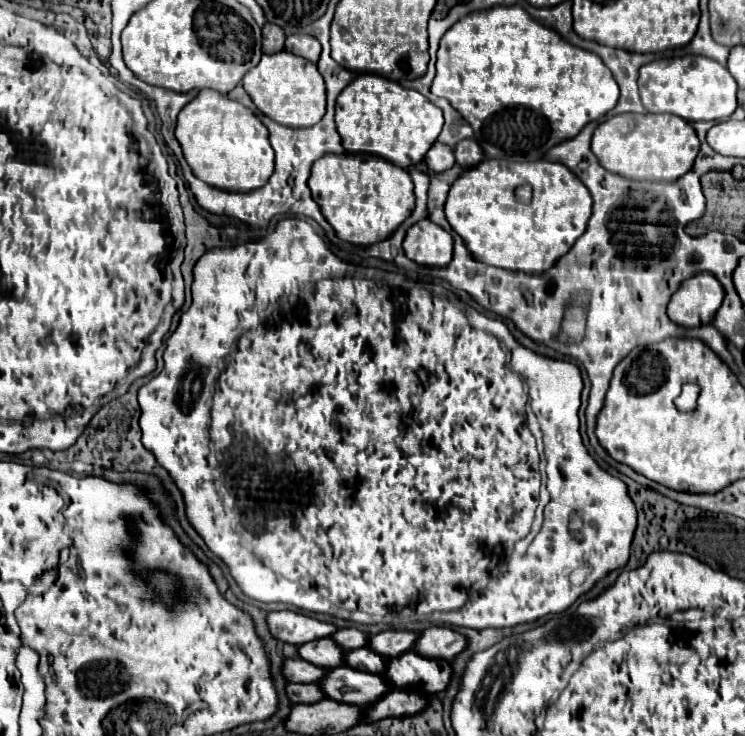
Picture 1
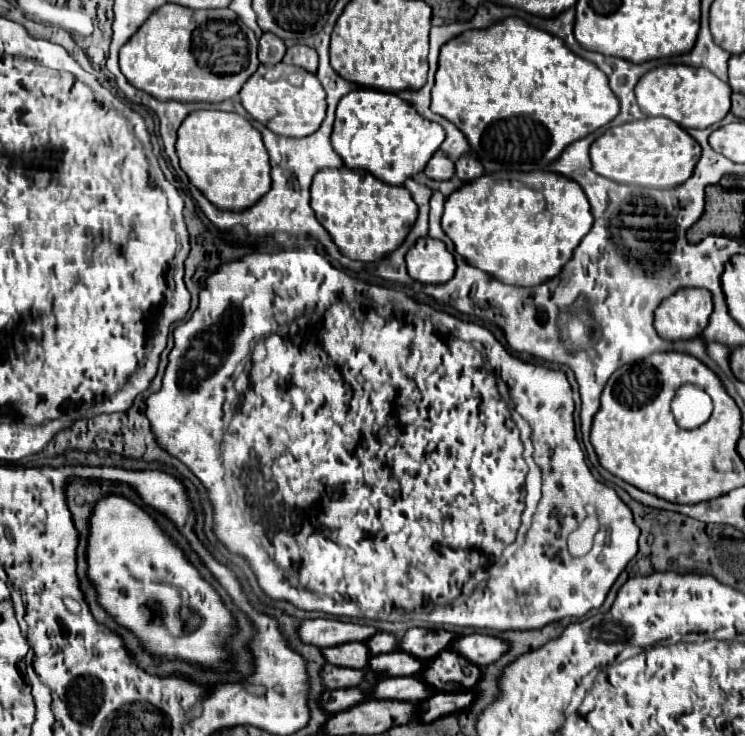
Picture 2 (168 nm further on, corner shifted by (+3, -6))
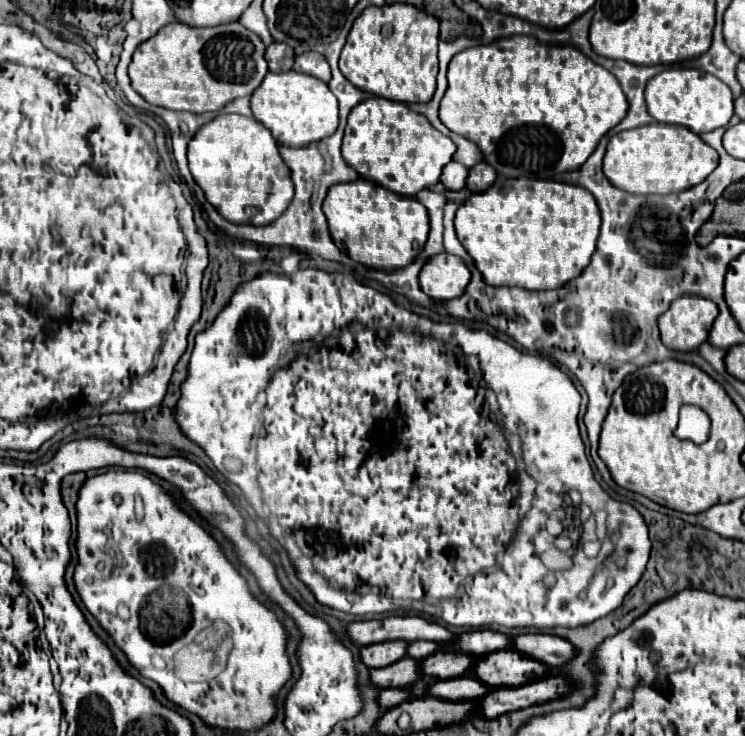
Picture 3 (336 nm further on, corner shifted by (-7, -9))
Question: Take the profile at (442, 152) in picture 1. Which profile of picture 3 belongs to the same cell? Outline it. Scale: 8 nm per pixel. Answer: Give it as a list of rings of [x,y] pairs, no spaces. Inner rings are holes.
[[[451,161],[443,167],[441,173],[441,183],[449,189],[449,191],[459,191],[465,187],[465,179],[467,179],[467,167],[459,165],[457,161]]]

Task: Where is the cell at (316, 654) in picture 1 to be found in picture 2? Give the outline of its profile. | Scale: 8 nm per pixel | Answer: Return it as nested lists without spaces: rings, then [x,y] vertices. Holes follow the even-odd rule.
[[[347,642],[339,646],[329,646],[329,648],[323,648],[321,652],[329,664],[337,664],[341,668],[355,668],[355,670],[367,668],[367,660],[371,656],[369,650],[365,650],[363,642]]]

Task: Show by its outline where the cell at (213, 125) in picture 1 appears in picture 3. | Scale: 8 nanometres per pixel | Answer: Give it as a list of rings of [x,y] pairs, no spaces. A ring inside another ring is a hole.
[[[217,115],[191,139],[187,159],[205,199],[231,223],[271,225],[293,199],[291,171],[279,155],[277,141],[253,117]]]

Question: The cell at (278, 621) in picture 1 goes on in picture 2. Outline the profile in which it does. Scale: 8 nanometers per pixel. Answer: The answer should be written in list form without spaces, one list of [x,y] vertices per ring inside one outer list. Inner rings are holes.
[[[315,618],[315,620],[303,620],[297,632],[305,644],[327,648],[327,646],[337,646],[341,642],[355,642],[355,640],[363,642],[365,638],[375,634],[375,628],[365,624],[339,622],[331,618]]]

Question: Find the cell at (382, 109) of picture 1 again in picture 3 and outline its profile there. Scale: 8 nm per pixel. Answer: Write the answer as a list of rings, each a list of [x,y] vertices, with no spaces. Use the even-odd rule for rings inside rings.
[[[371,97],[349,113],[341,151],[347,165],[363,179],[379,183],[397,195],[415,197],[415,193],[439,181],[441,169],[453,159],[455,143],[407,105]]]

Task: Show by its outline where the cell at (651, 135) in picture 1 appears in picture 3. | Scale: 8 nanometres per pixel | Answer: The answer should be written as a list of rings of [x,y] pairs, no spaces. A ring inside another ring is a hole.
[[[653,123],[613,135],[603,159],[603,173],[615,187],[633,195],[667,195],[701,183],[717,163],[717,151],[703,143],[699,135],[679,125]]]

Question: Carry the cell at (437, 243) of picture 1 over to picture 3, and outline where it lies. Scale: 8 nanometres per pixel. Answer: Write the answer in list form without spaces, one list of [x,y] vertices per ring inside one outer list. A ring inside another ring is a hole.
[[[441,253],[439,257],[431,257],[427,265],[421,269],[419,283],[421,289],[433,301],[449,301],[463,295],[471,273],[461,257]]]

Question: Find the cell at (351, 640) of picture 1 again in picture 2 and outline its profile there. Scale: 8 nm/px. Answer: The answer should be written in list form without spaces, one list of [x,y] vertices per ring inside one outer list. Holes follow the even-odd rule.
[[[377,632],[375,636],[365,640],[365,646],[369,648],[371,654],[383,654],[383,652],[393,652],[393,646],[397,646],[397,638],[393,634]]]

